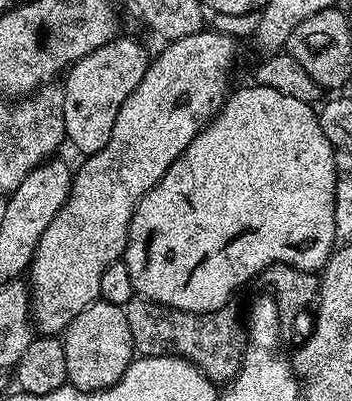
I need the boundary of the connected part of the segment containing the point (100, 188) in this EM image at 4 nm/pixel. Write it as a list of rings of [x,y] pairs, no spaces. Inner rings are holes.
[[[202,29],[199,33],[191,33],[191,37],[179,37],[166,42],[164,46],[158,55],[154,54],[150,58],[147,73],[143,73],[143,81],[139,81],[127,101],[119,105],[107,145],[103,145],[99,153],[84,156],[80,160],[81,168],[73,171],[71,193],[63,209],[55,213],[51,225],[47,225],[47,229],[43,229],[43,237],[39,237],[39,245],[27,272],[27,282],[31,288],[31,314],[38,332],[52,336],[64,332],[71,321],[75,321],[75,317],[87,309],[87,305],[100,300],[99,284],[103,278],[103,269],[124,256],[131,217],[139,201],[161,180],[163,173],[171,169],[187,145],[191,145],[203,121],[208,120],[227,98],[230,90],[229,70],[233,67],[238,46],[232,35]]]

